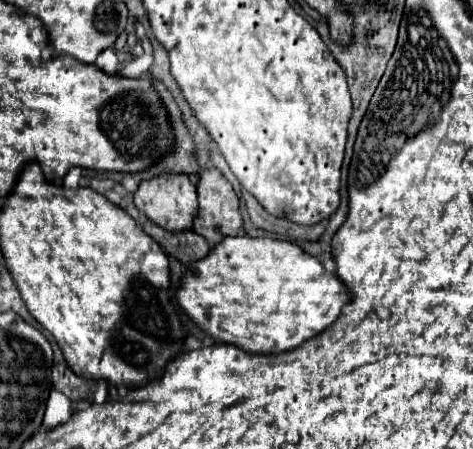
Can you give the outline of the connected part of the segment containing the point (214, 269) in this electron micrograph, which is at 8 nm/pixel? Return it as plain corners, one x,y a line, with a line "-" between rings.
247,235
225,237
225,241
211,249
207,257
197,261
197,273
185,271
183,285
177,291
183,313
205,333
219,339
219,343
237,345
243,351
261,355
291,351
319,335
339,317
343,305
347,305
351,297
353,293
343,285
343,281
335,273
325,271
325,267
299,245
271,237
253,239

